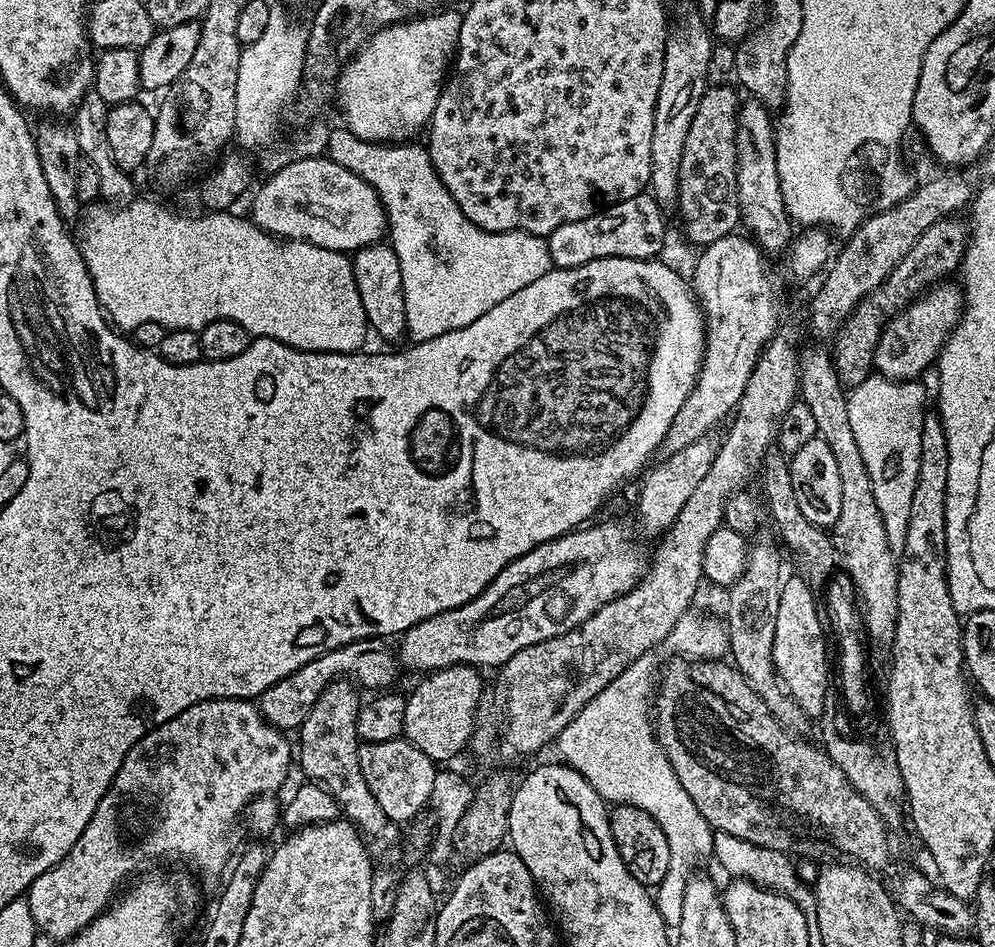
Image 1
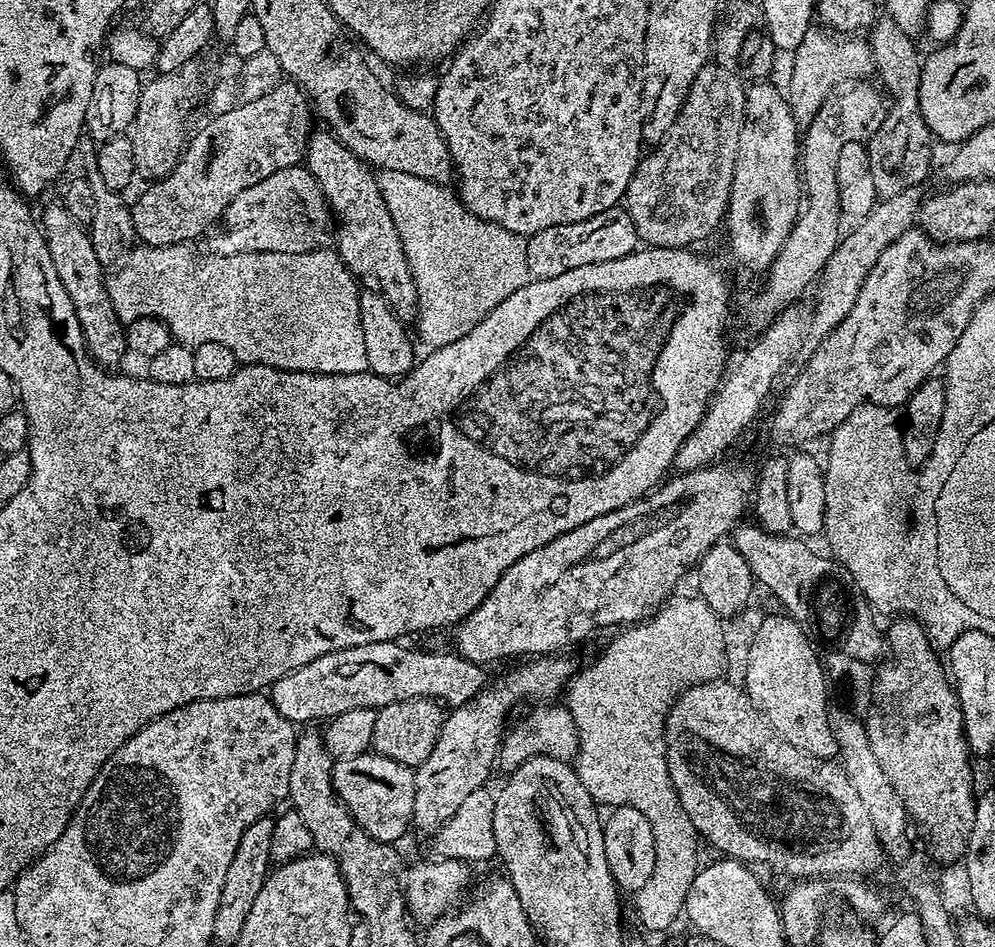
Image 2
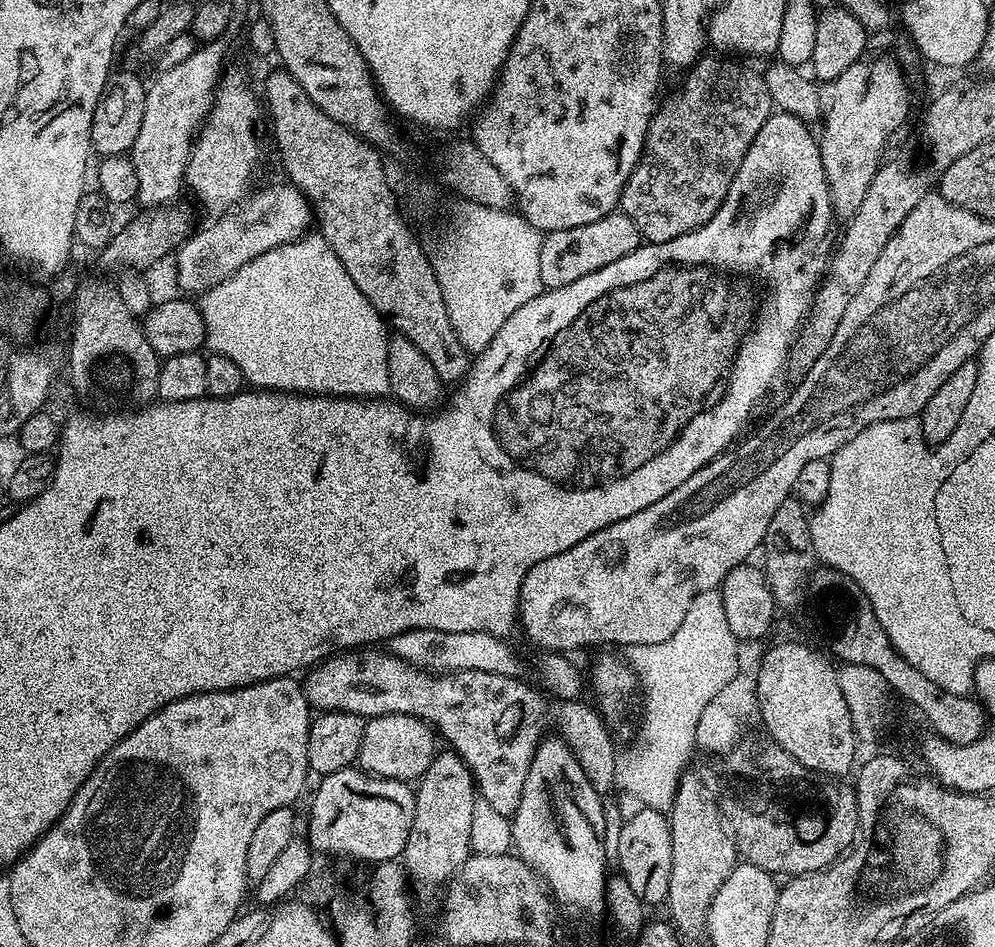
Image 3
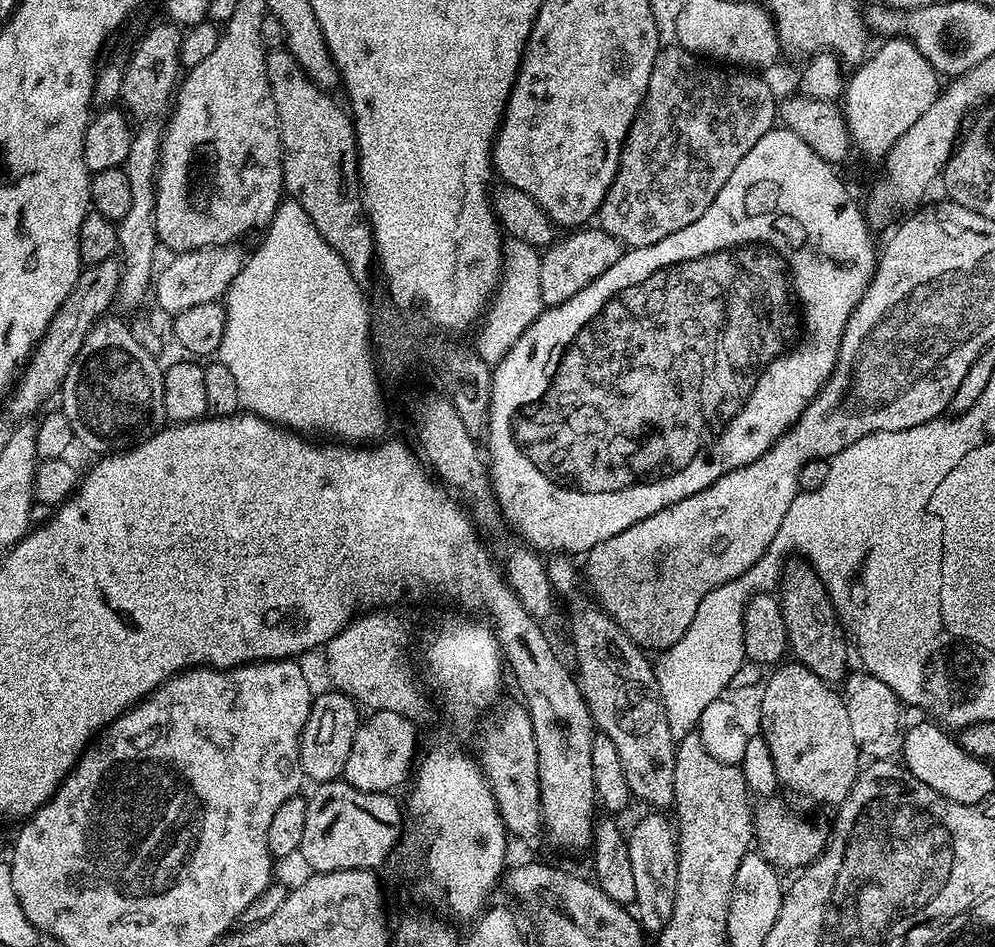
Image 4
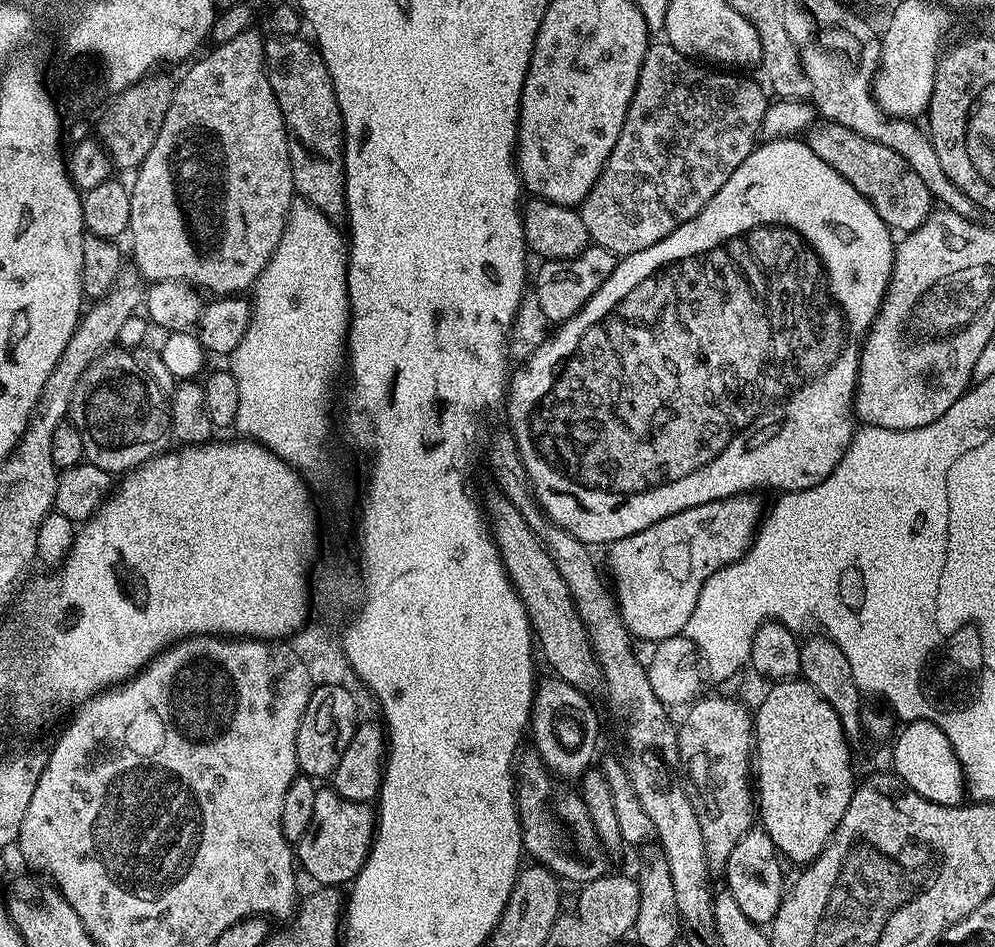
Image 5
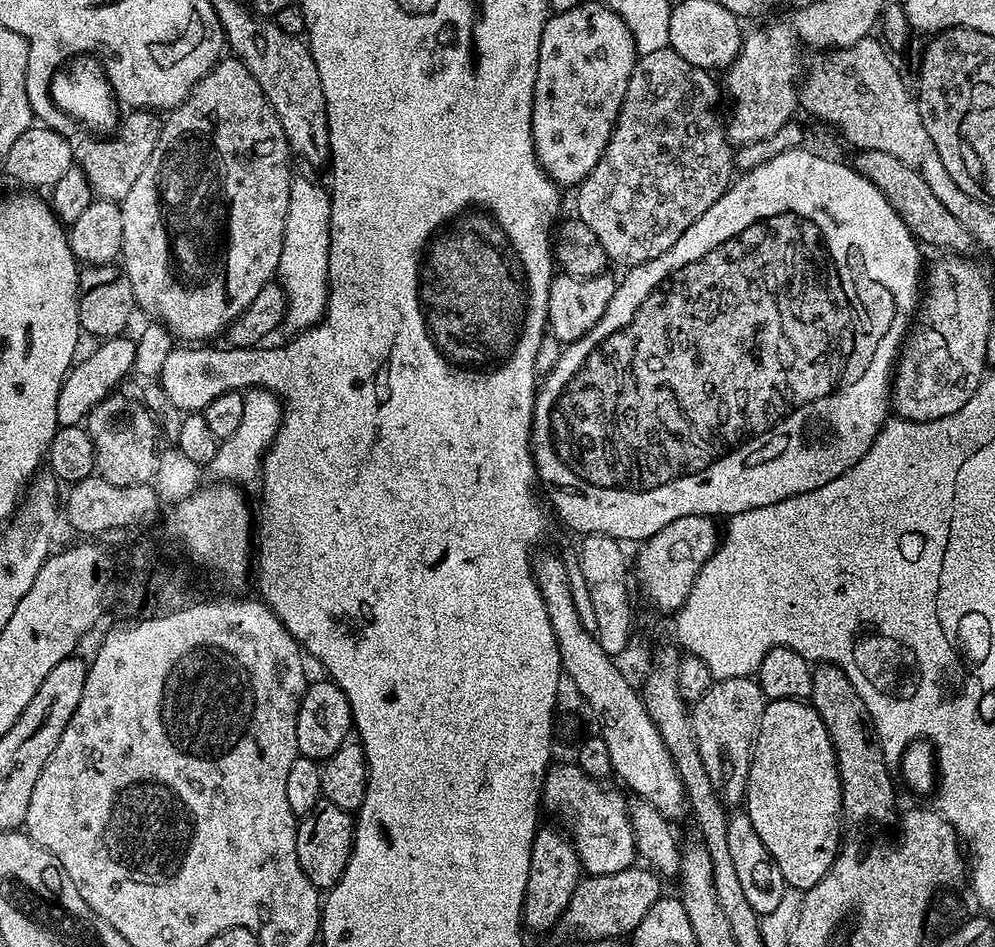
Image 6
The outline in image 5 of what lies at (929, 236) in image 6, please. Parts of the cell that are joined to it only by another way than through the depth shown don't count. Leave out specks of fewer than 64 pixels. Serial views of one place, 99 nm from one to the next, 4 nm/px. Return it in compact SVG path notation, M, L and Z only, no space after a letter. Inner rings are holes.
M824 122L808 128L806 142L810 146L810 150L814 150L814 154L818 154L818 158L822 158L822 162L826 162L826 166L834 166L834 170L838 170L838 174L842 174L842 178L846 178L846 182L850 182L850 186L854 186L854 190L858 190L858 194L862 194L866 198L866 202L870 202L870 206L874 206L874 210L878 210L878 218L882 218L882 222L886 222L886 226L891 228L893 233L907 234L918 230L918 226L922 226L922 222L926 222L931 217L934 211L934 201L926 182L922 182L922 178L918 178L918 174L914 174L914 170L908 165L906 158L902 158L902 154L890 150L890 146L882 146L882 142L874 142L870 138L866 138L862 134L850 130L850 126L841 124L829 126Z

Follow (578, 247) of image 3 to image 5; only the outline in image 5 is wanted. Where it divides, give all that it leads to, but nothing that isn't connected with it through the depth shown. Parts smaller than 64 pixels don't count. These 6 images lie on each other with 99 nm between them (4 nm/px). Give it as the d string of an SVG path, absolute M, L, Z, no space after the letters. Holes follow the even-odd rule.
M589 246L582 250L582 254L569 260L543 261L539 265L541 268L537 272L535 269L534 272L534 295L538 306L542 306L542 314L546 314L549 325L559 326L574 314L578 314L578 310L586 306L586 302L599 290L602 282L610 278L617 263L618 257L615 252L595 246Z

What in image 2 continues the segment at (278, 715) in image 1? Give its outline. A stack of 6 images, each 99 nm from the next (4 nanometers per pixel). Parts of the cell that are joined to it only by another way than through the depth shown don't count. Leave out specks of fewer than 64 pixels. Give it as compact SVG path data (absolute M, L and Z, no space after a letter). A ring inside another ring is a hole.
M387 640L322 654L322 658L278 678L270 689L271 702L284 718L303 726L311 720L328 722L346 710L379 710L407 700L435 698L448 706L461 706L486 687L485 669L455 651L419 652L402 645Z

